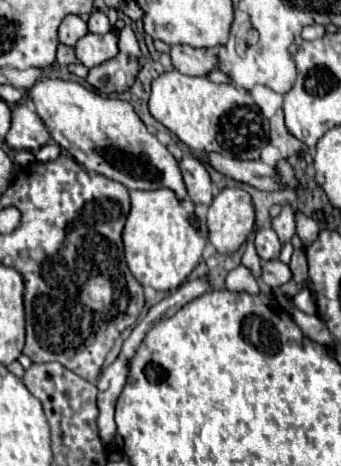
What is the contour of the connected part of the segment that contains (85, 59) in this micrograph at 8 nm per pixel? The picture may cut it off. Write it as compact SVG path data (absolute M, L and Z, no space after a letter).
M115 31L107 33L107 35L85 35L83 39L79 39L77 47L75 47L77 59L85 65L85 67L97 67L109 59L115 59L119 53L119 35Z

